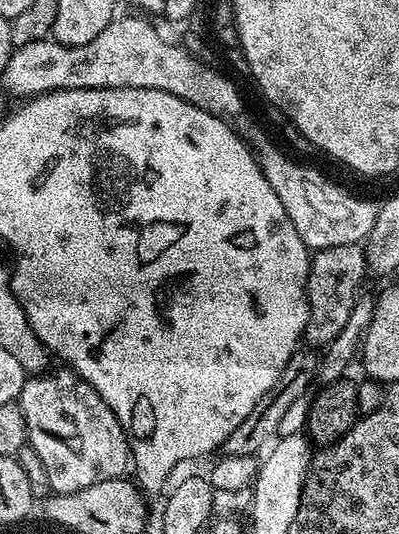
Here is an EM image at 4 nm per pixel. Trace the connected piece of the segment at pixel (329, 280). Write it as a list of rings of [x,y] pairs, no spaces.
[[[360,244],[321,248],[311,257],[308,265],[308,325],[304,330],[305,345],[320,350],[338,337],[350,318],[367,267],[365,249]]]

